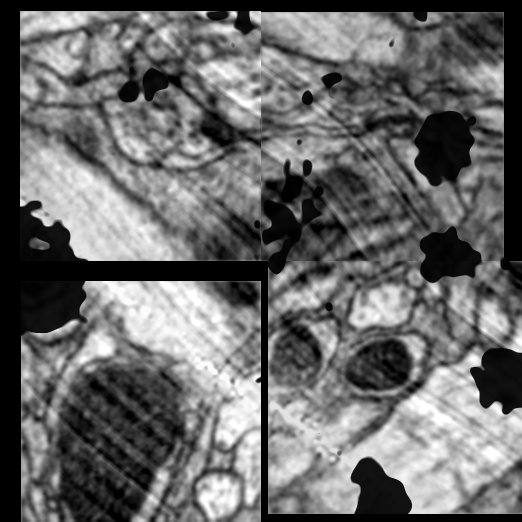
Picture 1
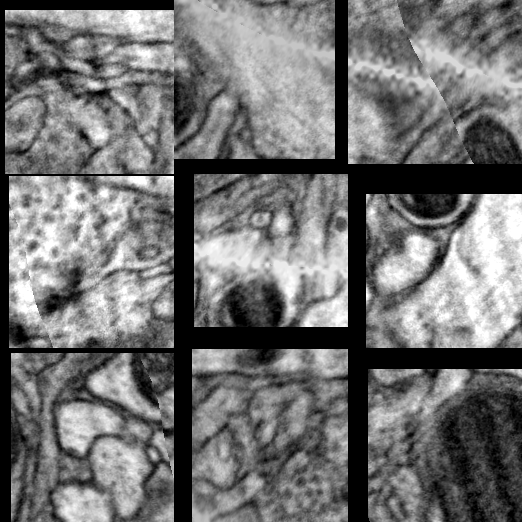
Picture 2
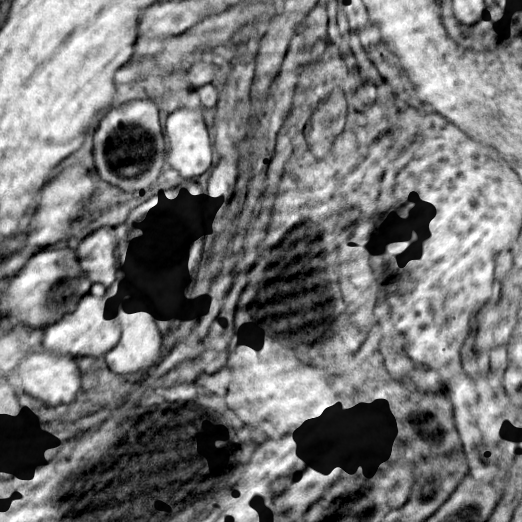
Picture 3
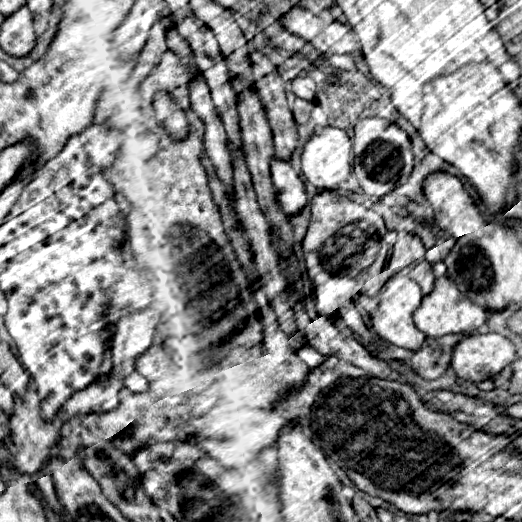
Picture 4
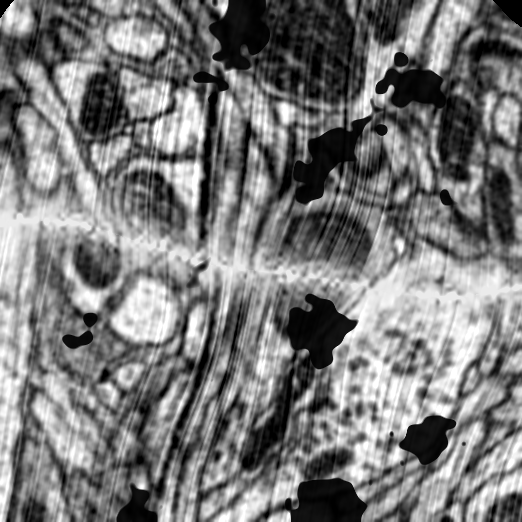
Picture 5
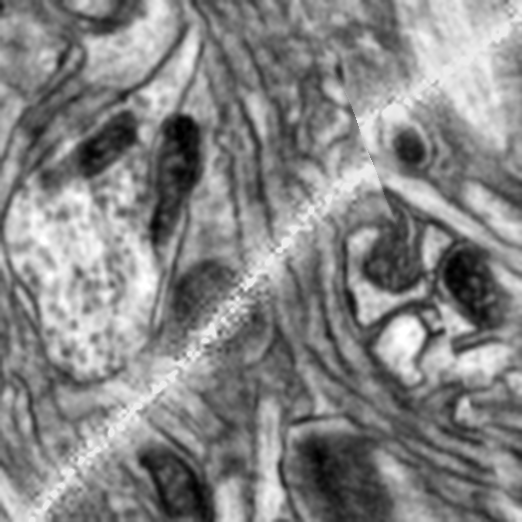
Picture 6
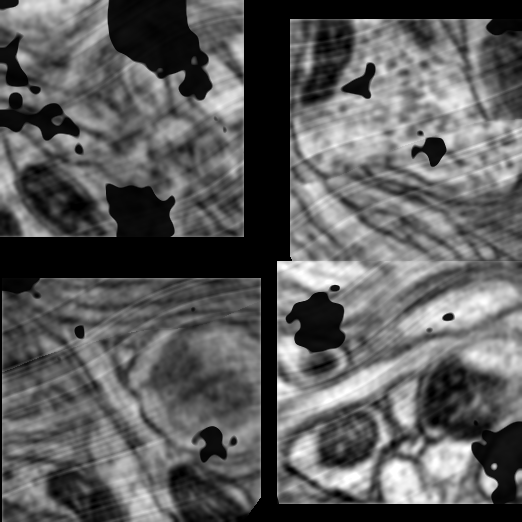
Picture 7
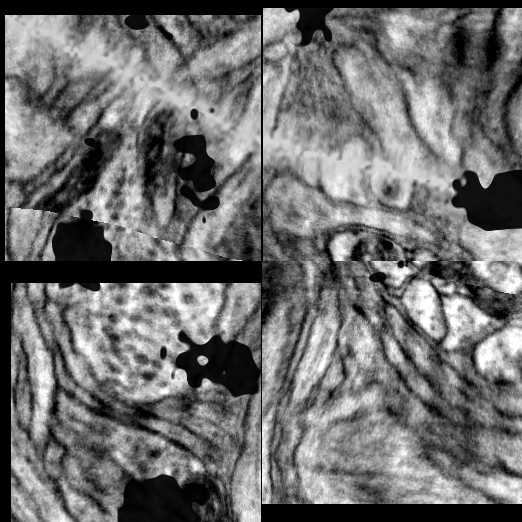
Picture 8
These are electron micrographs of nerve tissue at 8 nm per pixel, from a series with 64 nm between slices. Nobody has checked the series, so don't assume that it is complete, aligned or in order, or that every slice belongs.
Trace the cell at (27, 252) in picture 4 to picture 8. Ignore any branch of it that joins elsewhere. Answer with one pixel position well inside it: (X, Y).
(123, 252)

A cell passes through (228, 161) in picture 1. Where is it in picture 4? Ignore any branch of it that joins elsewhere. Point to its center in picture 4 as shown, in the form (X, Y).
(202, 310)

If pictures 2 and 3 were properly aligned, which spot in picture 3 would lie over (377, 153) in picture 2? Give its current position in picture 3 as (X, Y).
(225, 346)

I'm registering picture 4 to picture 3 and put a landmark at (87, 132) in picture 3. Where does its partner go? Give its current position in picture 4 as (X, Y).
(418, 139)

